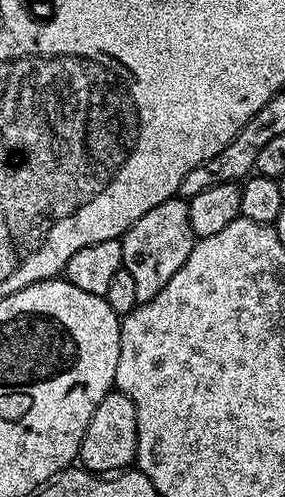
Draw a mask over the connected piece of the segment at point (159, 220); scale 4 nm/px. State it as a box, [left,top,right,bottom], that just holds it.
[120,196,194,303]

